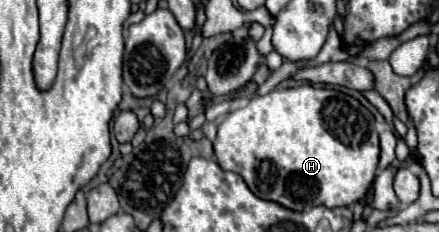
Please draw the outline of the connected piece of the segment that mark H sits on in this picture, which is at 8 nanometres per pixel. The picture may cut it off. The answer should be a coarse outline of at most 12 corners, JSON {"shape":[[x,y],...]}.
{"shape":[[312,85],[218,125],[218,165],[290,211],[362,201],[372,113]]}

